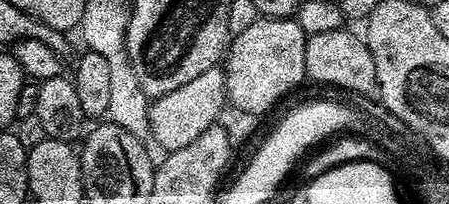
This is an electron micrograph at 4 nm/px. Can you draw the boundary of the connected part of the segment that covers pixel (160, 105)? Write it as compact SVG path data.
M218 67L204 71L204 75L196 75L192 83L184 83L184 87L176 87L176 91L168 91L168 95L151 100L150 137L156 144L163 145L166 153L175 153L180 147L188 147L194 139L200 139L204 131L219 124L218 116L227 105L225 72Z

